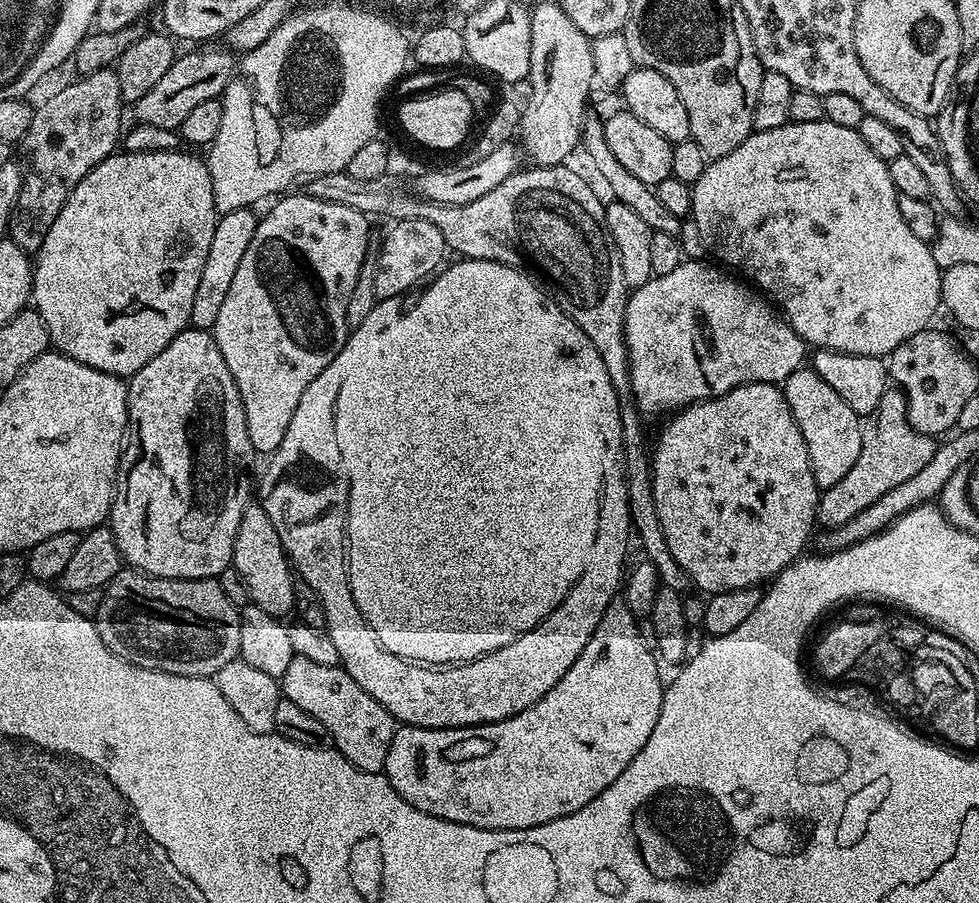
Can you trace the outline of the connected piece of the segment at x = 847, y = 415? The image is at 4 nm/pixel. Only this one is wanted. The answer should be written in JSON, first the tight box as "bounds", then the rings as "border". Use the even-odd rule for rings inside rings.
{"bounds":[782,366,864,490],"border":[[[801,366],[784,380],[782,387],[790,414],[794,414],[794,422],[798,422],[798,430],[802,430],[802,438],[808,447],[817,488],[823,490],[834,486],[834,482],[842,482],[850,466],[858,462],[858,454],[862,451],[864,430],[861,417],[850,410],[846,402],[842,402],[834,386],[822,382],[822,378],[811,367]]]}

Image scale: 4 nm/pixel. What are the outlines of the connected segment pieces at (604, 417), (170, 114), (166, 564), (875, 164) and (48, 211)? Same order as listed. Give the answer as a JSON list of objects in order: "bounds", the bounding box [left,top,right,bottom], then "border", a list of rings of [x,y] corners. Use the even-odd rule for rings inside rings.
[{"bounds":[258,258,630,728],"border":[[[460,258],[455,262],[457,264],[449,263],[405,312],[400,309],[399,299],[379,301],[362,326],[349,331],[348,341],[334,362],[306,386],[306,394],[302,394],[302,402],[298,402],[290,426],[286,426],[282,446],[271,453],[269,460],[272,461],[264,477],[258,480],[259,499],[270,522],[274,522],[274,530],[278,530],[278,538],[282,538],[284,553],[298,575],[310,582],[318,598],[322,598],[326,631],[338,650],[339,667],[345,668],[350,678],[362,686],[364,694],[378,701],[401,725],[413,724],[419,728],[493,724],[518,714],[526,706],[534,706],[534,702],[574,666],[578,654],[586,650],[586,642],[590,642],[598,622],[602,622],[606,606],[617,599],[626,572],[624,555],[628,552],[628,536],[630,540],[628,492],[620,492],[620,504],[606,504],[604,482],[608,476],[606,460],[610,440],[606,440],[600,430],[612,416],[614,402],[621,402],[621,397],[616,395],[598,350],[529,273],[493,260]],[[524,414],[538,416],[542,426],[528,430],[528,424],[522,420]],[[340,446],[348,448],[352,458],[350,468],[360,488],[370,488],[358,490],[360,500],[364,498],[366,504],[374,504],[374,510],[370,510],[370,526],[374,526],[372,546],[388,558],[388,572],[356,572],[356,552],[352,552],[352,586],[356,598],[348,596],[344,576],[338,574],[336,580],[336,558],[326,546],[326,536],[302,536],[302,524],[310,522],[316,504],[322,504],[322,486],[330,470],[336,470],[334,474],[350,474],[344,467]]]},{"bounds":[134,47,238,129],"border":[[[227,47],[208,48],[205,52],[188,52],[177,55],[176,61],[150,86],[142,98],[134,102],[135,119],[141,124],[179,129],[180,123],[202,102],[223,97],[224,87],[232,81],[238,67],[238,60]]]},{"bounds":[110,327,254,580],"border":[[[187,327],[183,332],[180,332],[175,336],[170,343],[163,348],[154,358],[150,358],[150,362],[146,362],[146,366],[142,366],[142,370],[138,370],[127,381],[128,386],[128,431],[126,433],[126,443],[124,445],[123,452],[120,453],[120,469],[116,475],[116,497],[112,499],[112,510],[110,513],[110,527],[114,538],[116,539],[116,545],[120,551],[121,561],[129,569],[137,572],[144,572],[147,576],[157,576],[158,578],[166,578],[167,580],[211,580],[218,578],[232,563],[232,555],[234,554],[234,538],[238,534],[238,522],[242,522],[242,514],[248,508],[250,503],[250,497],[254,492],[254,476],[252,480],[252,456],[254,457],[254,449],[250,442],[250,430],[246,430],[246,414],[244,413],[244,407],[242,406],[242,398],[238,392],[238,386],[234,382],[234,378],[230,374],[230,366],[226,366],[226,358],[222,358],[222,354],[218,350],[218,342],[212,336],[211,331],[203,328]]]},{"bounds":[690,119,942,358],"border":[[[822,119],[818,122],[801,124],[789,122],[774,130],[753,131],[752,135],[746,138],[746,142],[738,146],[738,150],[730,150],[730,154],[709,159],[706,170],[702,170],[702,178],[698,178],[698,182],[691,185],[691,189],[690,220],[696,223],[705,246],[717,256],[715,259],[721,265],[729,269],[737,268],[732,270],[751,281],[779,309],[789,326],[803,336],[805,345],[813,349],[828,348],[832,352],[884,358],[898,346],[902,346],[906,338],[914,338],[914,334],[925,331],[931,325],[928,323],[931,322],[936,308],[938,312],[941,307],[940,273],[942,270],[934,260],[929,241],[917,238],[910,231],[910,226],[906,226],[902,218],[902,210],[898,210],[900,196],[894,182],[890,182],[888,161],[878,158],[878,154],[874,154],[874,150],[870,150],[870,146],[862,142],[859,131],[855,128],[834,126],[834,122]]]},{"bounds":[7,68,122,253],"border":[[[103,68],[79,77],[73,84],[60,88],[32,114],[22,149],[28,155],[24,184],[8,222],[7,235],[26,253],[39,252],[54,218],[68,201],[68,196],[90,174],[94,165],[117,151],[122,140],[120,128],[120,87],[112,68]]]}]

